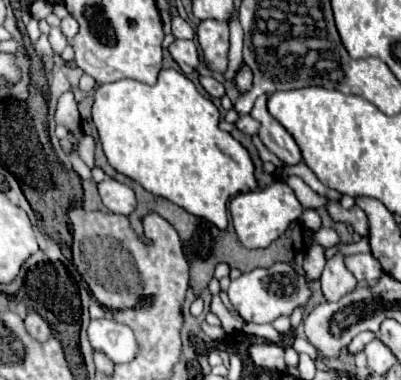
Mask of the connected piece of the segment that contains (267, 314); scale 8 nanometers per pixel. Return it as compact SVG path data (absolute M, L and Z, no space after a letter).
M276 262L270 268L256 268L230 282L230 304L234 312L238 312L246 322L254 324L272 322L282 314L290 316L292 310L300 304L306 304L308 298L310 290L306 278L296 274L294 268L284 262Z

